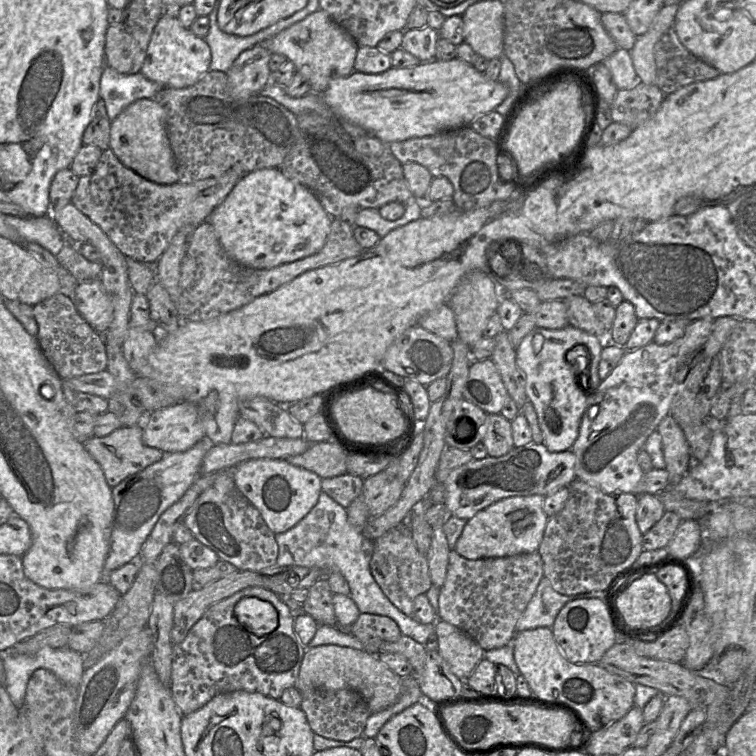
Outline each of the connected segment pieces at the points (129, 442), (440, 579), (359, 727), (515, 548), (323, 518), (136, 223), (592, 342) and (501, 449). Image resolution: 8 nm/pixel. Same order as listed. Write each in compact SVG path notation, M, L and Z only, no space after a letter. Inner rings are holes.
M142 424L138 426L126 426L114 430L103 437L93 436L83 444L87 452L101 466L108 485L113 488L125 480L153 463L161 460L165 453L160 449L149 447L142 441Z
M434 527L432 542L426 554L433 586L441 588L445 582L451 548L442 527Z
M352 689L314 690L302 693L300 708L314 732L328 739L350 741L363 736L366 723L372 712L361 695Z
M512 496L477 512L466 522L455 550L470 560L502 558L538 551L549 517L543 510L545 496Z
M321 492L317 504L310 512L289 530L275 535L278 544L278 566L300 566L336 571L347 580L349 596L357 605L360 613L372 613L392 618L400 628L402 635L408 636L425 645L434 634L434 624L423 624L408 617L395 607L370 571L370 560L374 550L374 541L367 539L361 528L348 521L346 508Z
M108 148L102 152L95 170L90 175L80 177L71 204L95 223L126 257L154 266L176 233L184 226L197 228L203 223L247 173L250 172L244 172L242 167L233 167L219 176L194 183L163 185L147 180L126 167Z
M567 325L562 329L546 329L535 327L527 334L515 349L516 364L525 379L525 389L529 401L533 404L543 433L543 444L550 452L563 452L572 448L579 435L582 416L592 404L592 395L586 395L586 384L590 384L594 391L601 383L598 367L601 352L608 345L616 345L606 339L589 334L583 330Z
M501 414L488 415L482 442L488 456L500 457L507 454L514 447L512 437L512 421Z

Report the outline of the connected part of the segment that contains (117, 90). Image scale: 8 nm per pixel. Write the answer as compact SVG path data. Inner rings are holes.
M107 65L101 74L99 96L113 121L127 106L142 98L153 98L163 87L141 71L132 75L121 74Z

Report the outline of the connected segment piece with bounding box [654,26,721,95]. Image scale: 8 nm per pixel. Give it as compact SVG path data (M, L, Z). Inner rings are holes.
M673 26L657 41L654 56L656 85L665 95L695 82L717 78L721 74L714 66L692 54L681 43Z

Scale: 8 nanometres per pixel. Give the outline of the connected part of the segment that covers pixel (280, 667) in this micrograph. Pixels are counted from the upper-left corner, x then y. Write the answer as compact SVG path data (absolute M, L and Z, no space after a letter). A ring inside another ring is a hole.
M251 587L212 605L190 629L184 641L174 646L170 689L173 699L183 716L205 706L215 696L237 691L256 692L280 700L285 689L295 687L302 659L307 647L303 646L294 630L295 614L283 599L272 591ZM245 597L256 597L270 602L278 612L279 624L269 635L257 636L248 632L234 615L235 605Z

